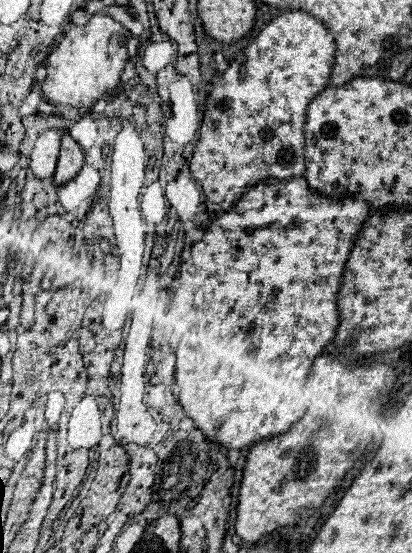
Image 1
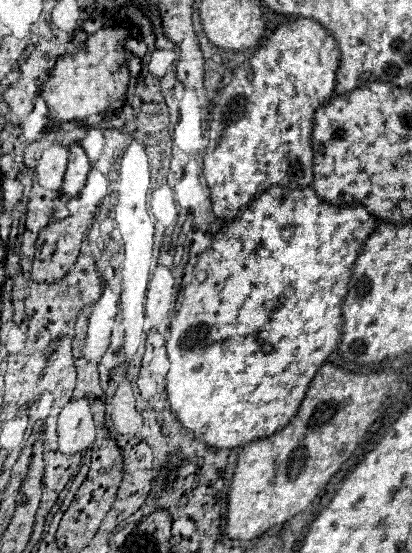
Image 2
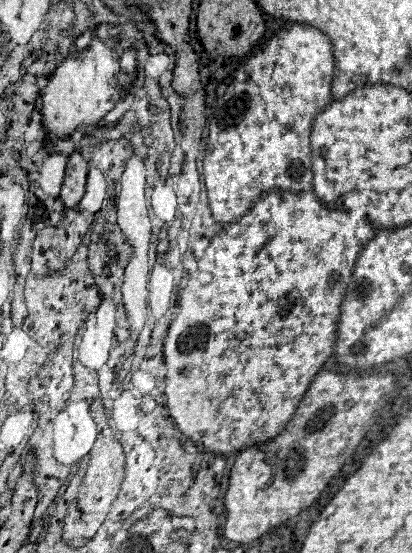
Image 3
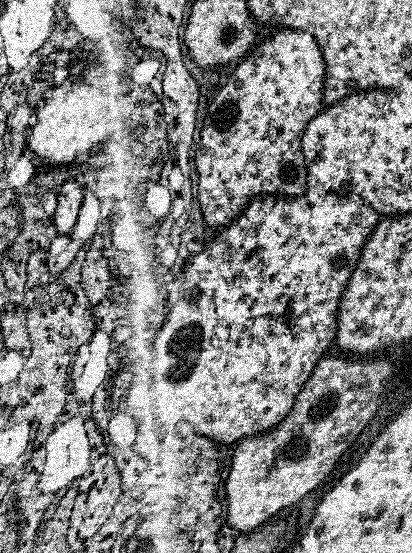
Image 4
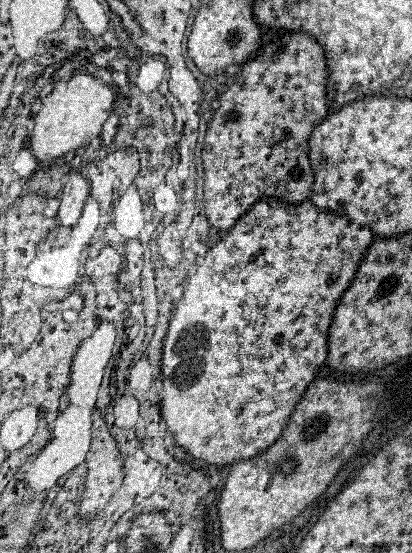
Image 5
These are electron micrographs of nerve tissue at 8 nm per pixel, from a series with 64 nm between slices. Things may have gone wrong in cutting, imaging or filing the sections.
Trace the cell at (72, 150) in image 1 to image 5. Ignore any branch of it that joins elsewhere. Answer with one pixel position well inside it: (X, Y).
(74, 194)

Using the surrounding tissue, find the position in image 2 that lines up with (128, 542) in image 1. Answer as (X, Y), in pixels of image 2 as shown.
(120, 539)

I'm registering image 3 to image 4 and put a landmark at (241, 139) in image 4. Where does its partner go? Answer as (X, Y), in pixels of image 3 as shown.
(247, 138)

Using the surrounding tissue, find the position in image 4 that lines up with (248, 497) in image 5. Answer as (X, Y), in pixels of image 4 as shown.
(253, 479)

